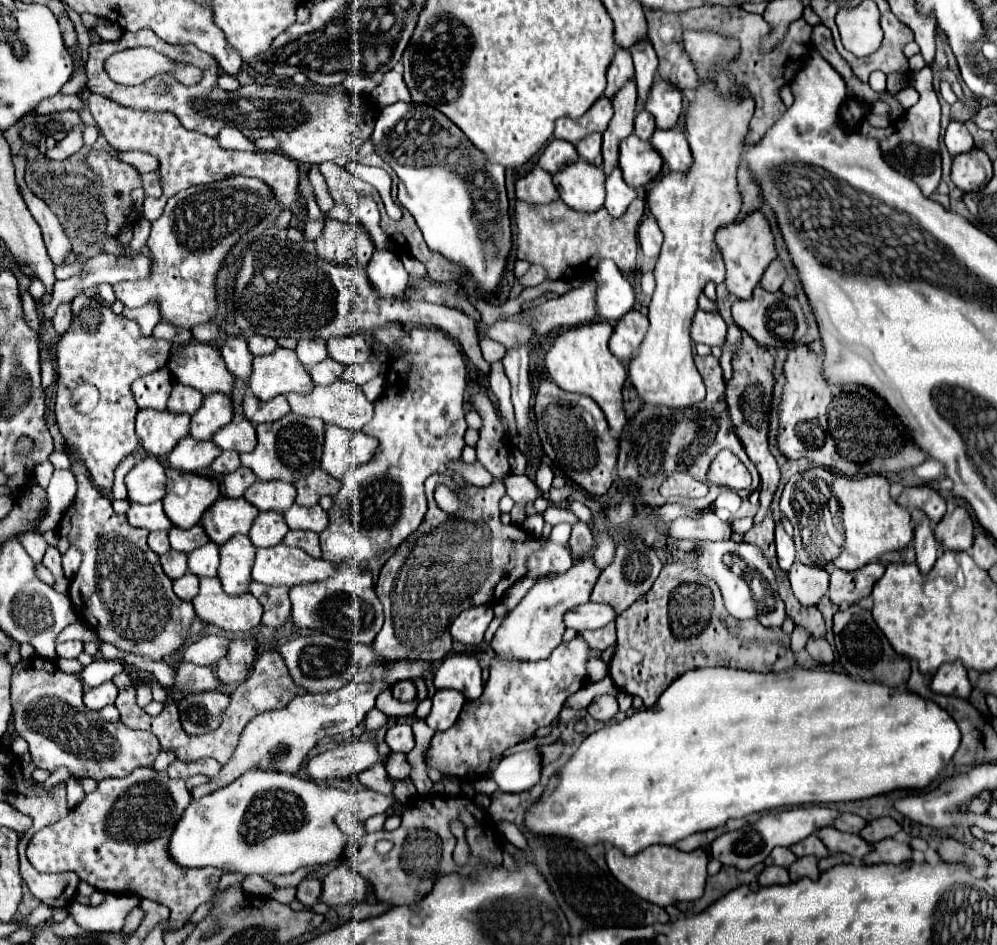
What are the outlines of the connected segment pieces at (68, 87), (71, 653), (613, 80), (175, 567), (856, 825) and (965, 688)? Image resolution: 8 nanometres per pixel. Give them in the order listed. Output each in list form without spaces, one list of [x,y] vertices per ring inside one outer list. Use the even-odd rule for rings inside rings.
[[[77,71],[63,87],[61,87],[61,93],[63,95],[71,95],[71,93],[79,93],[79,89],[85,85],[85,73],[83,71]]]
[[[65,641],[65,643],[57,645],[59,657],[65,657],[65,659],[75,659],[81,651],[83,651],[83,643],[81,641]]]
[[[617,49],[615,57],[613,57],[613,63],[607,71],[607,89],[605,89],[607,99],[613,99],[613,95],[627,81],[631,81],[633,75],[635,75],[635,69],[633,69],[633,61],[631,61],[631,53],[625,51],[625,49]]]
[[[169,551],[169,553],[161,555],[161,567],[163,567],[165,575],[173,581],[183,577],[187,573],[187,553]]]
[[[843,813],[837,821],[835,821],[835,829],[839,831],[847,831],[847,833],[859,833],[863,829],[863,825],[867,825],[867,821],[859,815],[853,815],[853,813]]]
[[[959,661],[941,665],[939,671],[933,675],[931,691],[967,699],[969,693],[971,693],[971,683],[967,679],[967,669],[963,669],[963,665]]]

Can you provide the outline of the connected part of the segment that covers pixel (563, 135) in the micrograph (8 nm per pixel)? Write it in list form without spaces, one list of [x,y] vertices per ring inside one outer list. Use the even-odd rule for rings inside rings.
[[[567,117],[557,119],[555,133],[553,133],[555,139],[563,139],[563,141],[569,141],[573,145],[577,145],[579,139],[583,139],[589,134],[591,133],[587,133],[587,129],[583,125],[579,125],[575,119],[567,119]]]

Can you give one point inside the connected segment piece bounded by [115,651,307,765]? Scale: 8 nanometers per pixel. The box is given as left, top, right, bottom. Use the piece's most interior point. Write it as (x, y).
(269, 686)

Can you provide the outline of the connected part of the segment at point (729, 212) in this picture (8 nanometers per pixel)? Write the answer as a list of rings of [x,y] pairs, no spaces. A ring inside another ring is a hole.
[[[707,79],[699,85],[693,95],[687,113],[687,141],[693,153],[693,167],[689,173],[667,173],[659,181],[651,183],[649,193],[649,209],[657,219],[659,229],[663,231],[663,247],[655,265],[655,293],[649,303],[649,331],[637,349],[635,357],[629,365],[629,379],[637,389],[641,401],[653,405],[667,405],[673,409],[683,409],[697,405],[705,397],[705,385],[693,363],[693,339],[691,339],[691,323],[697,311],[697,299],[703,293],[709,281],[723,283],[725,281],[725,265],[723,257],[715,245],[715,231],[723,225],[731,225],[741,209],[741,197],[737,191],[737,163],[739,163],[739,147],[749,131],[749,121],[753,117],[755,103],[751,99],[745,101],[725,101],[715,93],[715,85]]]

